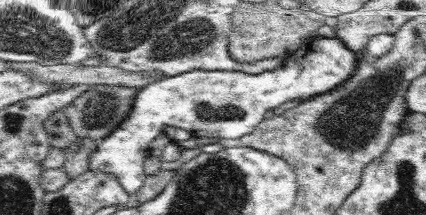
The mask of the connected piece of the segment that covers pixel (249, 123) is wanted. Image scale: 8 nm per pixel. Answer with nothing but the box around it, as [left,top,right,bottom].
[90,37,361,194]

